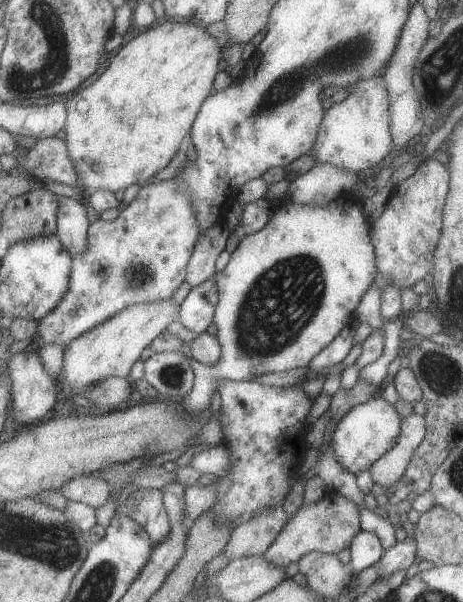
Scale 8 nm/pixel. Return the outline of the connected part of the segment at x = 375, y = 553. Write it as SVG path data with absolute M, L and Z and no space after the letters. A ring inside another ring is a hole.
M360 530L349 547L351 549L350 566L356 573L370 567L384 555L385 549L374 532Z

